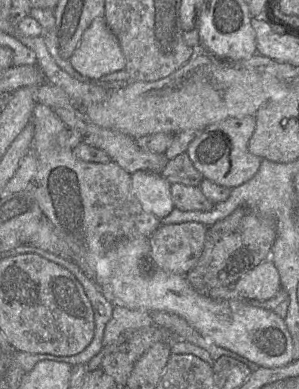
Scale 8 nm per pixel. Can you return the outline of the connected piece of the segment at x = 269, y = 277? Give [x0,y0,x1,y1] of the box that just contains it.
[233,260,281,300]

